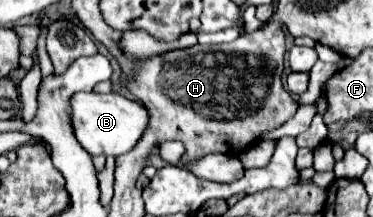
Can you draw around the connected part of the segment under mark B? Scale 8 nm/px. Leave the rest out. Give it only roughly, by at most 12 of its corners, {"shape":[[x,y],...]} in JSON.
{"shape":[[116,92],[70,98],[74,136],[90,156],[120,156],[148,122]]}

